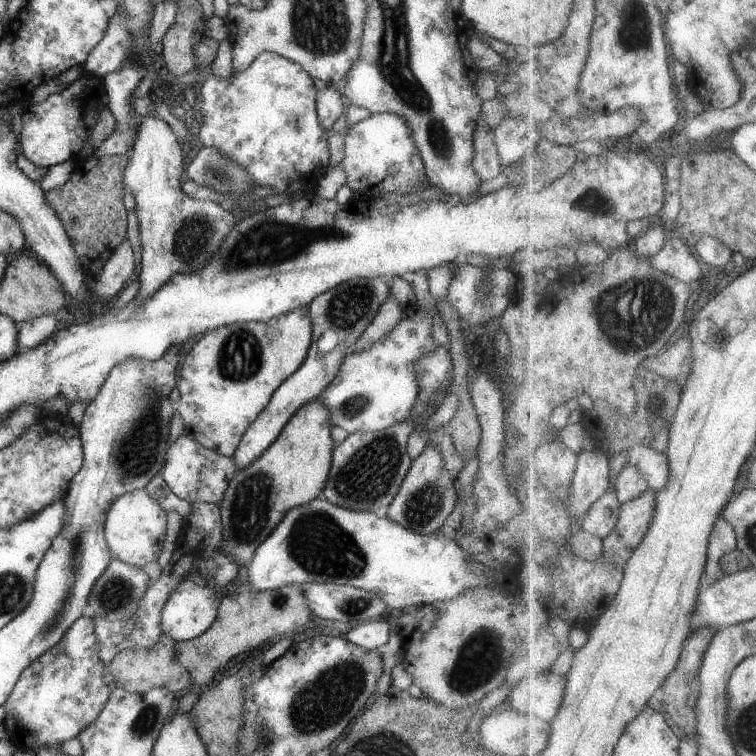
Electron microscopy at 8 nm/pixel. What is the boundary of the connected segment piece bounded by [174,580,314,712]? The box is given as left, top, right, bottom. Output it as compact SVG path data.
M245 580L234 592L224 596L218 606L216 620L206 632L192 640L177 642L174 646L176 660L184 667L194 680L190 692L176 701L178 712L191 712L200 696L200 688L212 684L216 672L224 668L228 660L243 652L248 652L270 642L278 636L294 635L306 629L314 615L304 596L302 585L288 584L279 589L254 590Z

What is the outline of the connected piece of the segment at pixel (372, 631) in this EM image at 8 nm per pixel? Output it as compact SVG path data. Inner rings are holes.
M372 619L353 627L346 634L346 641L364 650L383 649L389 641L390 632L391 627L387 619Z

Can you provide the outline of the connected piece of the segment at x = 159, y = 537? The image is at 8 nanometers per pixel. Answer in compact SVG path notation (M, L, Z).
M145 488L119 496L108 509L104 527L105 539L113 558L135 567L156 562L164 548L167 513Z

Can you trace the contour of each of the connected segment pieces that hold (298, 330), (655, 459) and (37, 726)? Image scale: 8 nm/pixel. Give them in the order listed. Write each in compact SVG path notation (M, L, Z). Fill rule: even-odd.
M297 308L292 312L271 318L266 322L238 322L238 324L230 324L230 326L224 326L224 328L215 328L214 330L205 332L202 336L198 337L198 342L194 344L194 348L188 352L186 358L184 358L184 364L182 364L182 370L180 370L180 380L177 382L178 392L180 392L180 400L177 403L172 403L174 410L182 416L184 420L183 434L192 437L198 444L201 444L208 450L213 450L219 455L225 457L231 457L234 451L238 448L242 435L246 432L246 429L258 418L262 409L270 402L274 391L278 386L282 384L289 376L292 376L300 368L300 364L304 362L312 343L312 322L310 320L310 312L308 308Z
M645 445L634 446L628 449L628 460L628 464L638 466L642 476L648 478L654 490L662 490L668 486L672 470L670 470L670 458L666 452L658 452L654 447Z
M82 615L66 630L54 648L22 670L3 704L6 732L16 749L30 749L36 754L39 747L43 747L58 753L60 743L62 747L64 742L78 738L78 734L98 718L112 692L97 646L94 622Z

